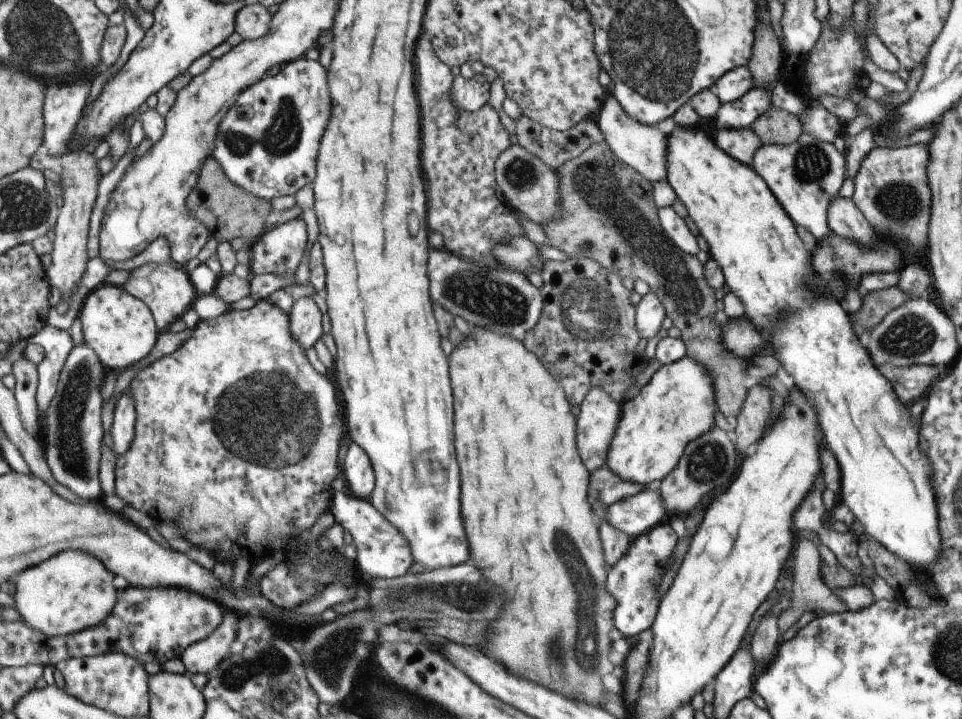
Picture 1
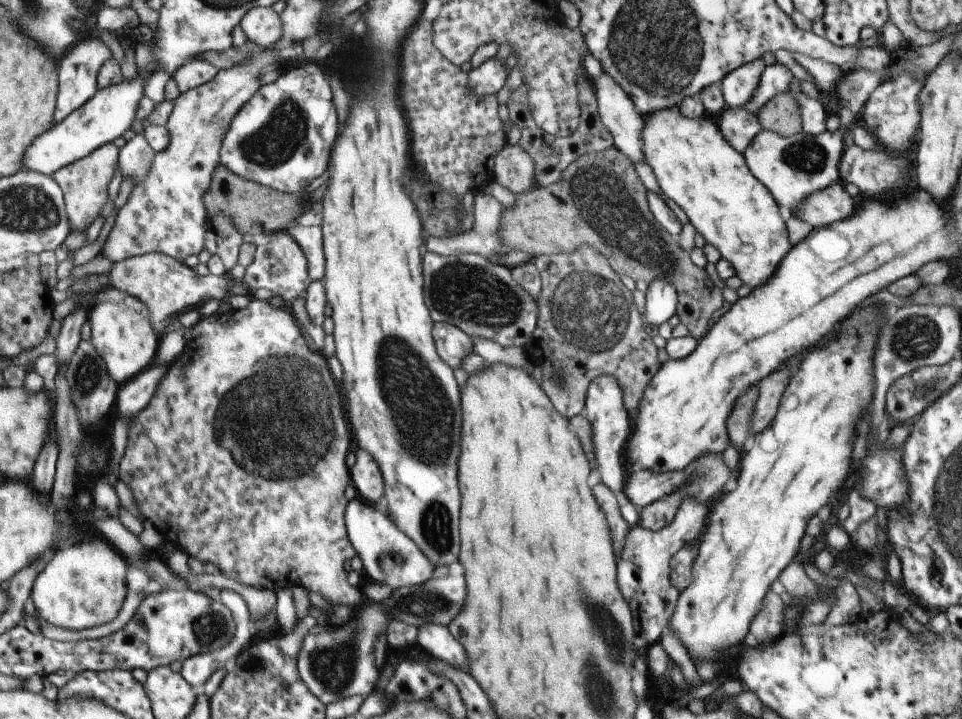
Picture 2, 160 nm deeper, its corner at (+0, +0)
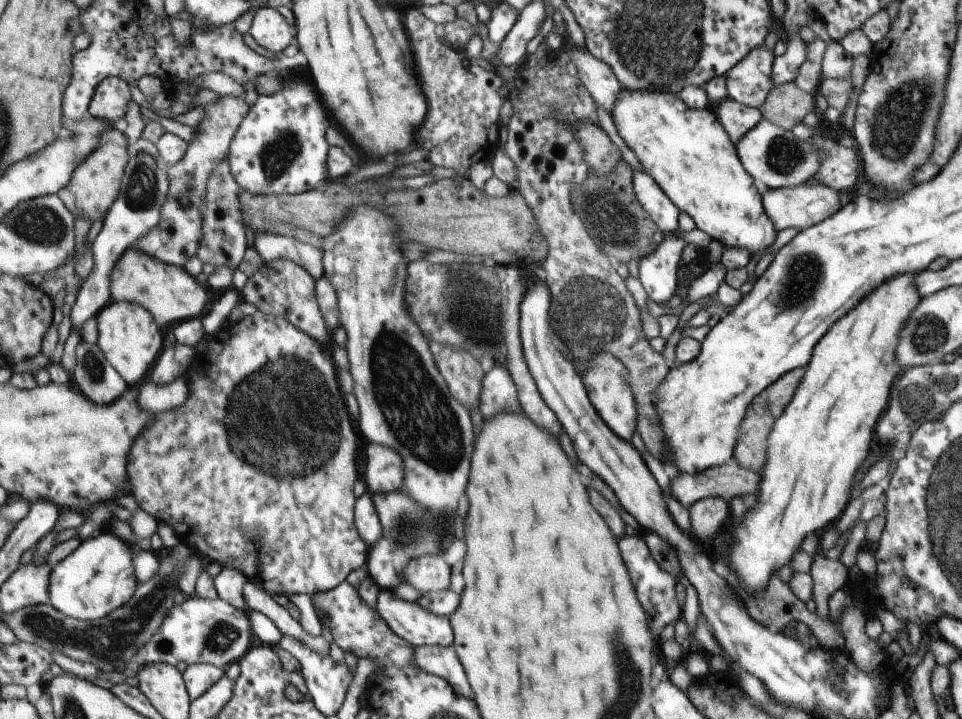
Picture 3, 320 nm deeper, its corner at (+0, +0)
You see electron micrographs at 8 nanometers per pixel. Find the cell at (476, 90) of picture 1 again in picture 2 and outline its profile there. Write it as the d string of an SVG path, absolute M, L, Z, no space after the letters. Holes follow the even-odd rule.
M495 56L469 72L470 85L479 96L495 94L505 86L509 71L505 61Z

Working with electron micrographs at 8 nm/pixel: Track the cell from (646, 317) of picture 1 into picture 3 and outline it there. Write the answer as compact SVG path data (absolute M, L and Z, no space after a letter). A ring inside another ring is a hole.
M665 233L660 243L638 263L637 278L655 304L666 304L677 287L677 262L686 243L675 235Z

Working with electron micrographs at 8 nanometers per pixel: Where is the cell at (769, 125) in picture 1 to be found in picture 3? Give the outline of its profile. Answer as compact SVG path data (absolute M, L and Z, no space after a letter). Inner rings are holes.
M794 81L773 85L758 108L763 119L775 126L790 130L811 112L814 94L801 90Z

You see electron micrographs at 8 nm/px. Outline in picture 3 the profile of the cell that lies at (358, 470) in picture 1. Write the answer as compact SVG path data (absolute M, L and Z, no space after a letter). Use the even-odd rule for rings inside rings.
M373 443L366 448L366 468L363 480L369 492L395 492L403 488L406 479L404 460L397 450Z

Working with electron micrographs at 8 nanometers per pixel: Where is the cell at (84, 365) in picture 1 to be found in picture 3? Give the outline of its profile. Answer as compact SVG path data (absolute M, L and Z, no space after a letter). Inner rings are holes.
M87 341L78 346L75 385L97 404L111 404L128 389L125 379L108 361L100 346Z

